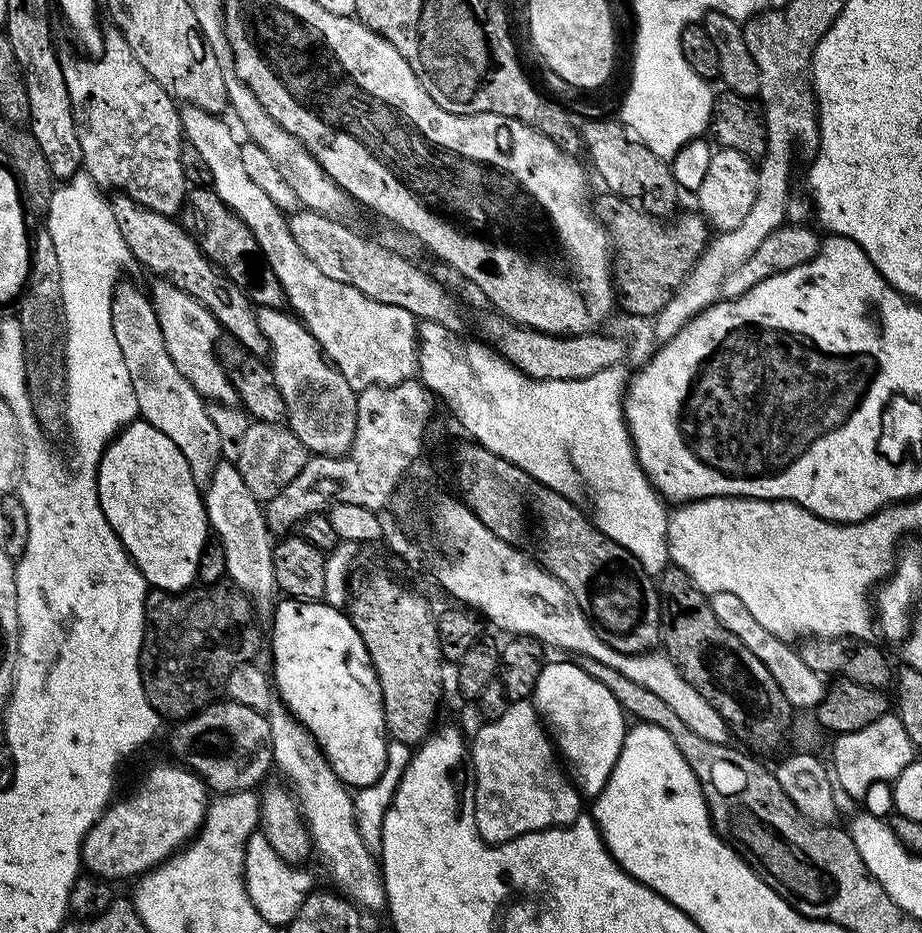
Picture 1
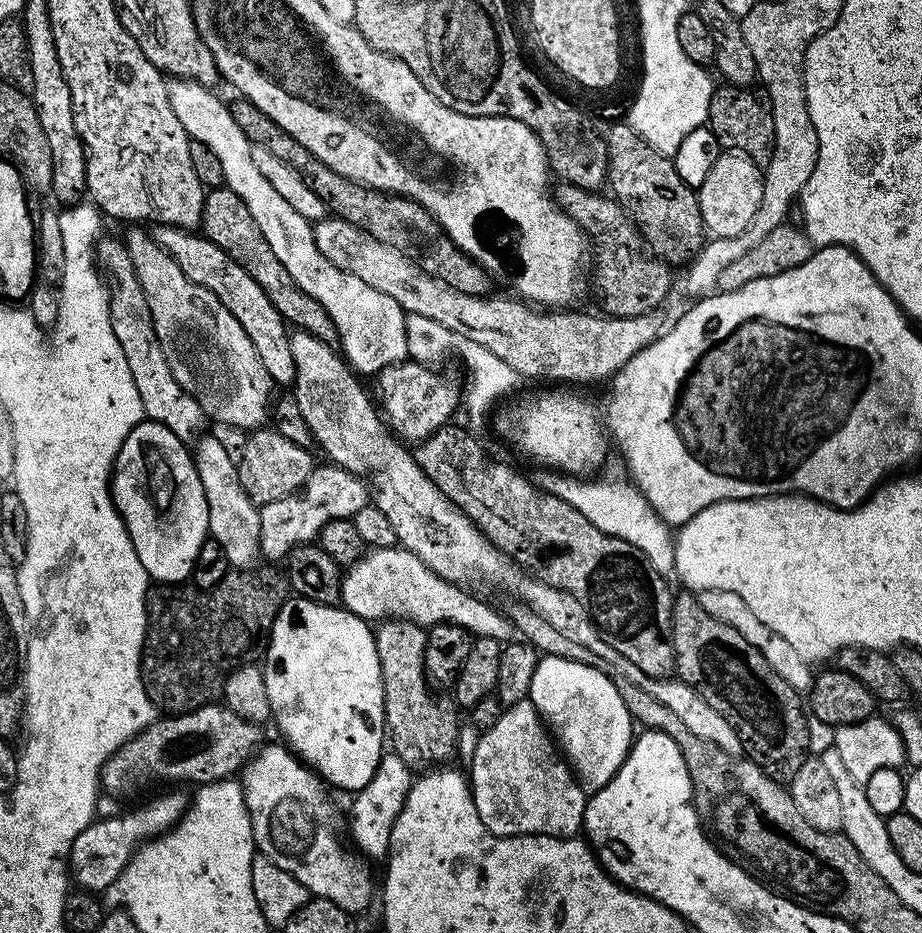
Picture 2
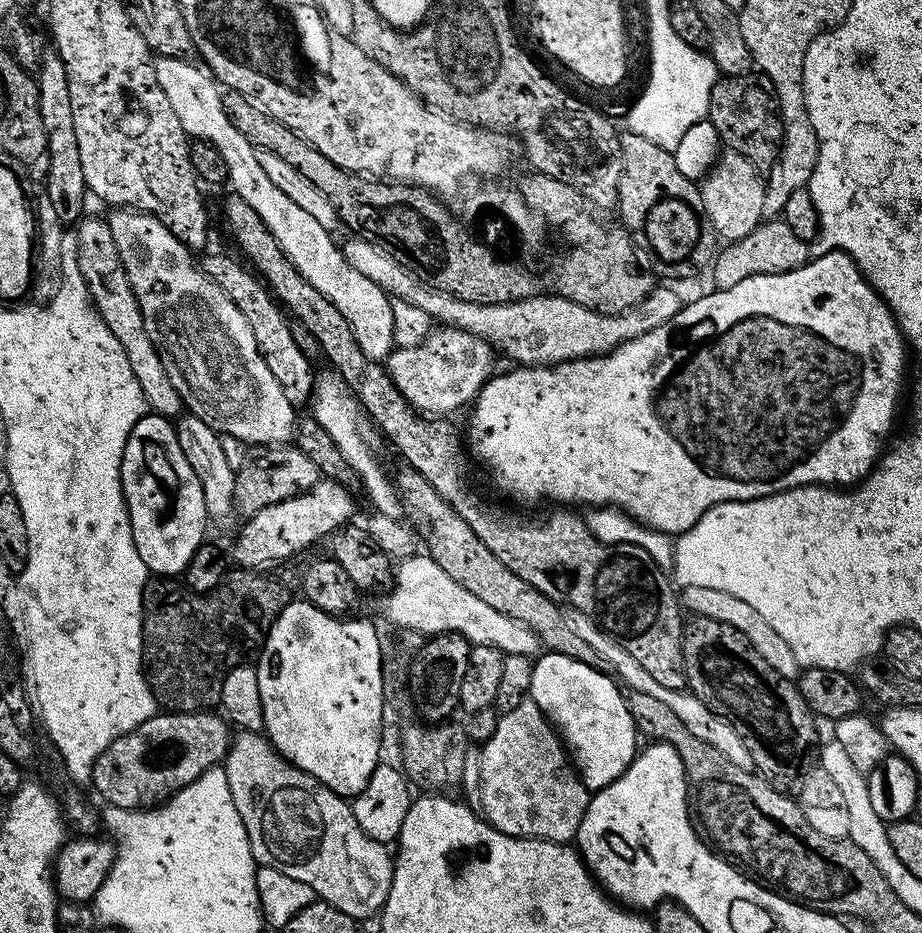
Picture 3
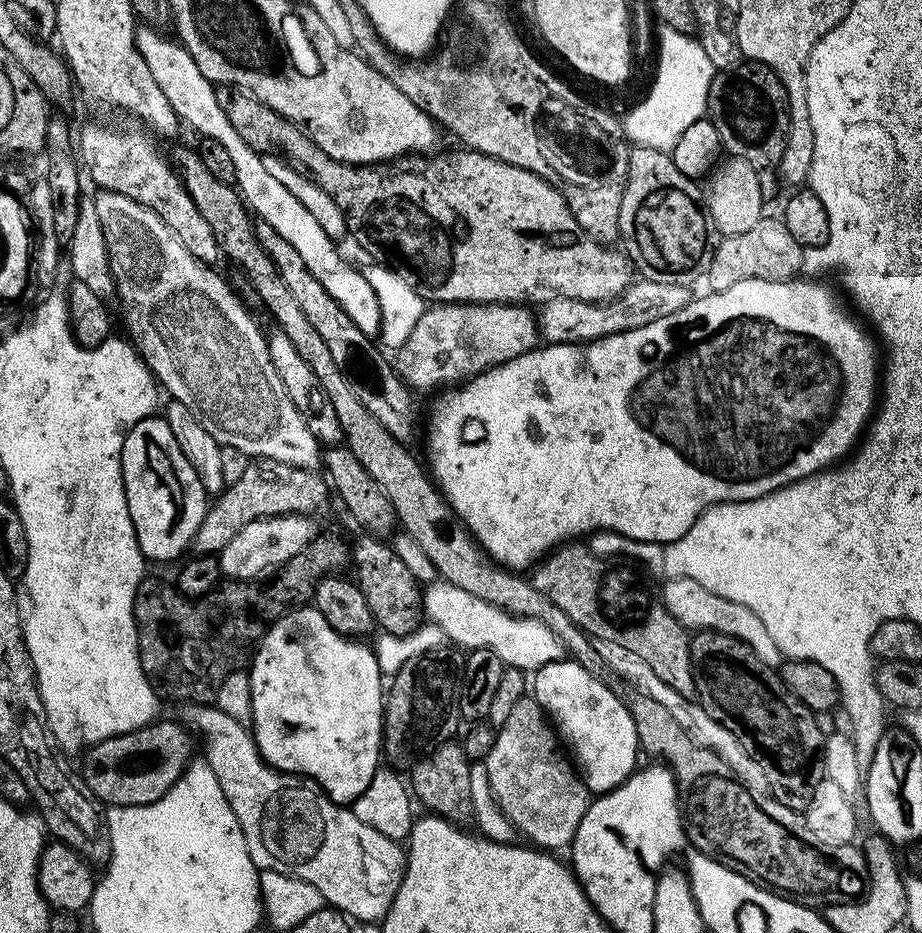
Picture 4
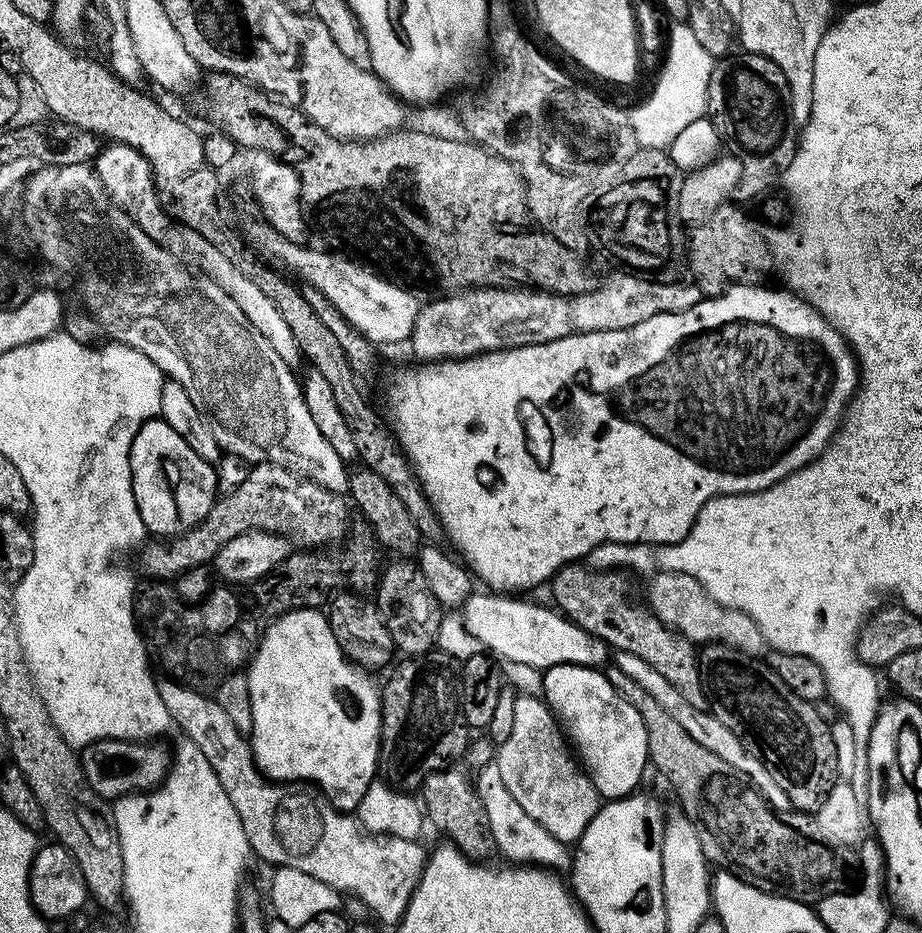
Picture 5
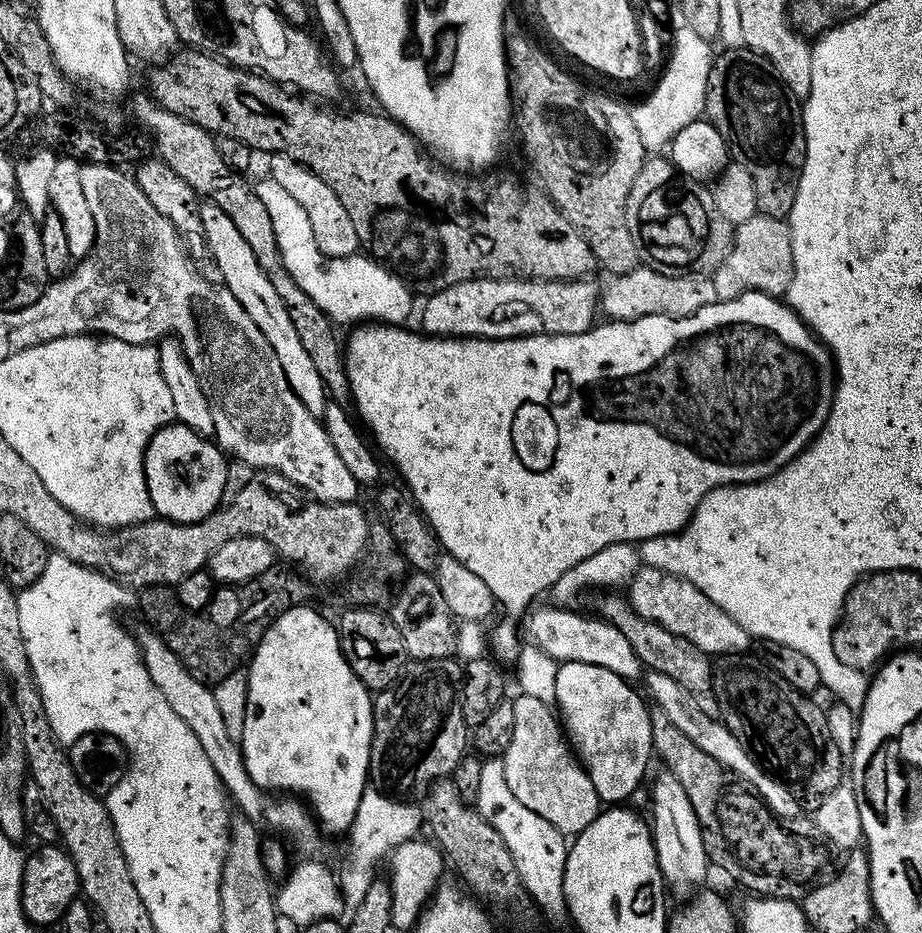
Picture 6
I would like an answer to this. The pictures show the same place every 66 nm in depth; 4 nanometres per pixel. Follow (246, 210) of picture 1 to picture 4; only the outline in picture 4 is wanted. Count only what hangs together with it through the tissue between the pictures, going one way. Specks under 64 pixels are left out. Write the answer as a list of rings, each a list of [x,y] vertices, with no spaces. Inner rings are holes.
[[[248,145],[244,148],[242,162],[232,162],[235,170],[235,185],[240,191],[247,205],[267,224],[275,228],[282,238],[294,246],[294,250],[301,255],[310,270],[310,274],[318,279],[318,282],[326,288],[327,293],[338,301],[339,305],[353,318],[354,324],[363,333],[374,336],[379,333],[381,312],[377,289],[373,288],[371,282],[348,261],[344,260],[333,244],[333,237],[326,234],[326,230],[316,221],[314,214],[303,206],[300,199],[296,198],[282,182],[271,177],[263,166],[261,153],[254,151]],[[271,210],[271,212],[270,212]]]

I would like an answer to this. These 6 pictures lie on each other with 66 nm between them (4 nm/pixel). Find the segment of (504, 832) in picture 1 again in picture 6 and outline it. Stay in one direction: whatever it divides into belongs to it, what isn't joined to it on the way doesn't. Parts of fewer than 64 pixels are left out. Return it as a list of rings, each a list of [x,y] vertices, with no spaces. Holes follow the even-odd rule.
[[[523,694],[517,697],[512,700],[514,738],[510,738],[510,746],[502,757],[503,776],[522,805],[550,822],[566,837],[575,838],[602,811],[598,790],[594,790],[588,771],[574,755],[557,713],[546,702],[538,702],[538,698]]]

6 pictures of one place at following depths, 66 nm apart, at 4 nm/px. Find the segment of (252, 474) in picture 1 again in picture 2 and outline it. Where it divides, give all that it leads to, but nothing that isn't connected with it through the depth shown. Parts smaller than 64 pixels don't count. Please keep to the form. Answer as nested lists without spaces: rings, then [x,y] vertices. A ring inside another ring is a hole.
[[[264,426],[253,431],[244,441],[242,458],[238,462],[240,481],[248,492],[248,497],[257,506],[263,506],[278,498],[289,498],[299,493],[314,467],[312,454],[309,449],[290,442],[290,438],[271,427]]]

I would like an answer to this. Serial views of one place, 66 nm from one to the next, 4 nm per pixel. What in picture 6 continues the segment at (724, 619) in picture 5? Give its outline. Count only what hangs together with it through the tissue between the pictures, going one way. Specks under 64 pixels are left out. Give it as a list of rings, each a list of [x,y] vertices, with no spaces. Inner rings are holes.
[[[642,566],[626,585],[626,599],[637,616],[670,630],[670,634],[678,634],[678,638],[686,638],[686,642],[694,642],[698,650],[709,654],[744,654],[749,651],[748,632],[734,622],[726,610],[714,606],[698,586],[686,582],[681,576],[670,576],[657,568]]]

